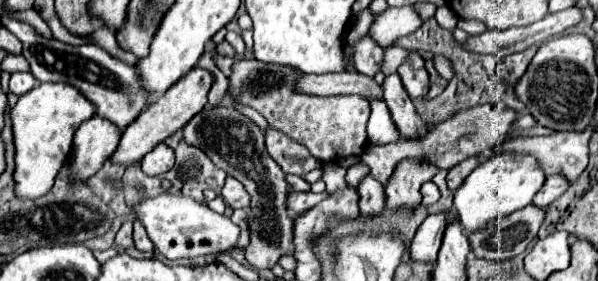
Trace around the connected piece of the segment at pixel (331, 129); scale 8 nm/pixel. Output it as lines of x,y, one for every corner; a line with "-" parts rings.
240,60
234,64
230,76
228,96
238,98
242,104
256,108
270,126
278,128
292,140
304,144
320,162
336,162
346,156
360,156
364,152
366,124
370,104
362,96
308,96
296,94
292,84
300,72
294,68
264,64
260,60

